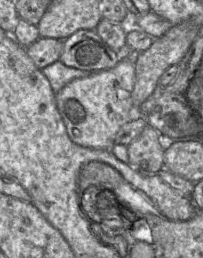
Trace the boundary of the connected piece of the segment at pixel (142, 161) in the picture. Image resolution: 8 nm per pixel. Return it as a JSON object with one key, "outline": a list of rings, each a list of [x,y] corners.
{"outline":[[[147,125],[141,135],[128,145],[128,164],[142,175],[155,175],[164,169],[164,148],[160,142],[160,133]]]}

